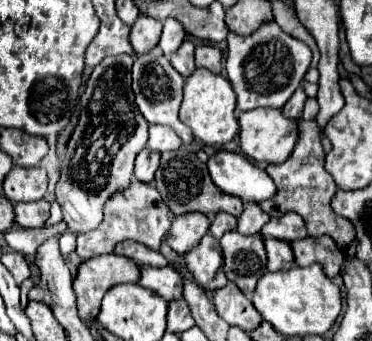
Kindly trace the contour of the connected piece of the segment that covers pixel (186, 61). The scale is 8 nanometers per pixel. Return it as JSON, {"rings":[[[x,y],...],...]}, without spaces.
{"rings":[[[185,40],[185,42],[181,44],[181,48],[179,48],[171,58],[169,58],[169,60],[171,60],[171,64],[173,64],[173,68],[177,68],[177,72],[179,72],[183,78],[191,76],[191,74],[193,74],[193,70],[195,70],[193,50],[195,50],[193,42]]]}

